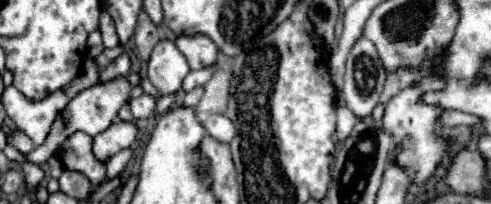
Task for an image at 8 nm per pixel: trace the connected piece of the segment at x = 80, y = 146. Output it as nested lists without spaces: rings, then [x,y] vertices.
[[[75,132],[59,148],[59,158],[65,168],[83,172],[91,180],[91,184],[97,186],[101,184],[101,180],[105,180],[105,164],[95,160],[91,152],[91,144],[93,144],[91,136],[83,132]]]

